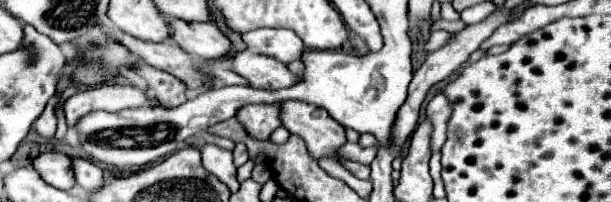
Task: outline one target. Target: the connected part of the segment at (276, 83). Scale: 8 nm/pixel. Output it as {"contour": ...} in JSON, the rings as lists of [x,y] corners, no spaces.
{"contour":[[[237,51],[231,55],[235,73],[243,75],[257,89],[285,89],[299,83],[299,75],[291,73],[285,63],[271,55],[255,55],[253,51]]]}

